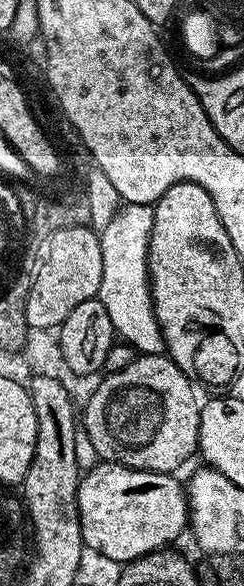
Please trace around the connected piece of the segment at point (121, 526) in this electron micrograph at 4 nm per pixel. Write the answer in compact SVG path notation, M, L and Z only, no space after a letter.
M100 460L79 478L77 507L83 544L113 560L128 563L147 553L166 550L189 525L187 494L178 476L130 469Z

